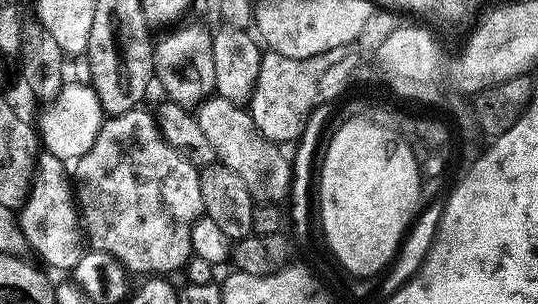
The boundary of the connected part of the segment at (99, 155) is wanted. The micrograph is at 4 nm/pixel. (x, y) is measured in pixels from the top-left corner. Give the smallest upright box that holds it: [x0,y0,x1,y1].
[73,110,204,277]

